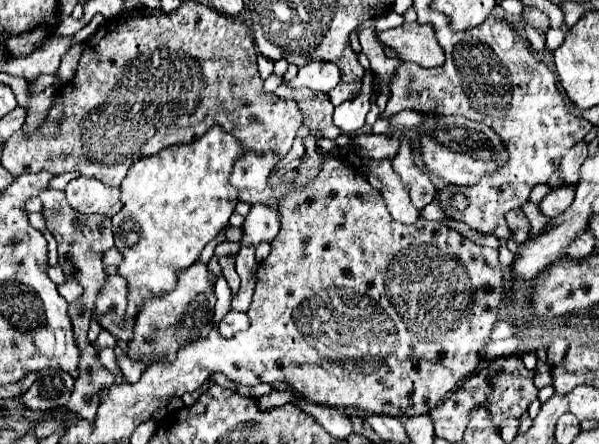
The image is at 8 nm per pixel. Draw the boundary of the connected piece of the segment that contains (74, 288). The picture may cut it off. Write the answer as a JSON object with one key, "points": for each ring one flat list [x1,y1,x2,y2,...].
{"points":[[67,280,58,286,58,291,68,304,71,304,81,297,83,288,77,281]]}

